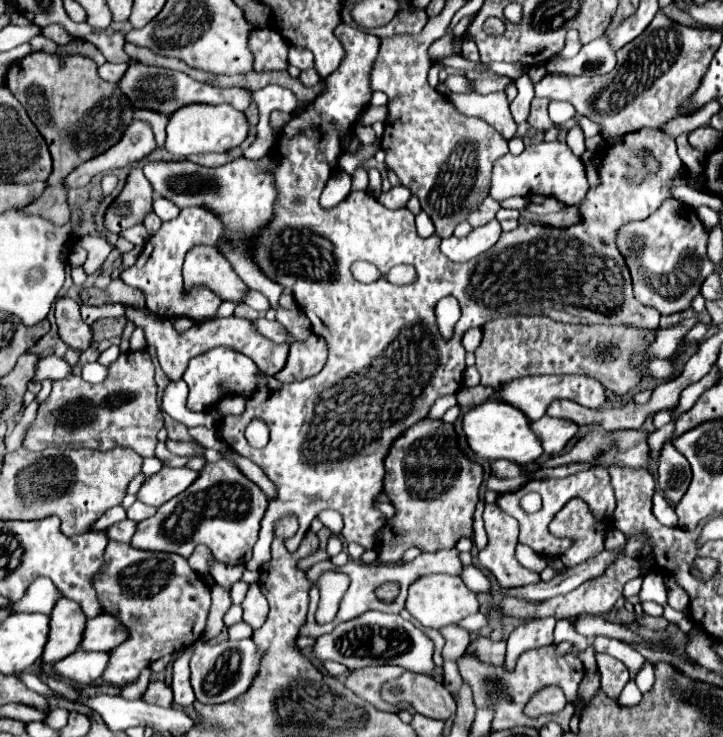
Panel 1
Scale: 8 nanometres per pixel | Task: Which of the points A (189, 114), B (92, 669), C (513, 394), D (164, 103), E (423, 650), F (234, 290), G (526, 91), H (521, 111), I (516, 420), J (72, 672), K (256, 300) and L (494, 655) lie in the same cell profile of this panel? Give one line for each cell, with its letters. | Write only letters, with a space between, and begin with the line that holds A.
A
B J
C
D
E
F
G H
I
K
L

